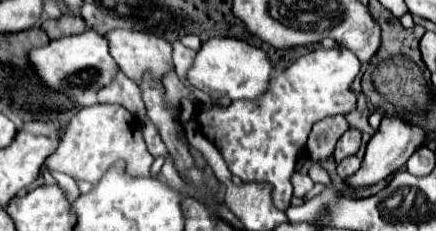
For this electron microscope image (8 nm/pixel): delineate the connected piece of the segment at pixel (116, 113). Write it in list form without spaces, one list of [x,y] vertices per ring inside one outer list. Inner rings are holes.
[[[94,104],[72,116],[58,150],[46,160],[46,166],[72,178],[96,184],[116,160],[126,160],[128,174],[150,176],[154,158],[142,140],[142,124],[138,118],[118,104]]]

